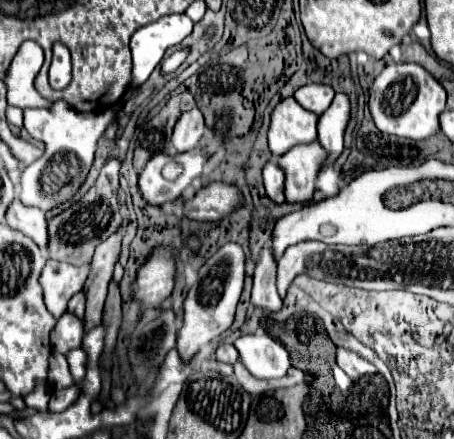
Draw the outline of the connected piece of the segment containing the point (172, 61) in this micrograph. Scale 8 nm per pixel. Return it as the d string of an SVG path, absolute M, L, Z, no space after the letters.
M186 47L186 49L180 49L180 51L176 51L176 53L172 53L171 56L164 59L161 62L161 74L170 74L176 67L180 67L180 63L184 63L184 59L188 57L188 51L190 51L190 49Z

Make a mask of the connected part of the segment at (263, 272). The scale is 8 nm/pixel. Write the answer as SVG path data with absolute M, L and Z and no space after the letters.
M270 249L262 253L262 259L258 261L254 271L252 305L268 313L278 313L282 309L282 299L276 291L276 261Z

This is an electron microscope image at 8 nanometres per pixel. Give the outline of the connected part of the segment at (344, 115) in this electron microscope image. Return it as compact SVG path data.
M336 93L332 105L320 115L318 141L330 153L328 163L334 163L342 153L344 129L350 121L350 99L346 93Z

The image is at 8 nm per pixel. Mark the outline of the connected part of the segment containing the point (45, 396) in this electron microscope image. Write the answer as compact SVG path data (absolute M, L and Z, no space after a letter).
M44 383L36 391L32 391L32 395L24 397L26 405L40 411L40 413L48 413L48 399L50 399L50 391L48 391L48 387Z

